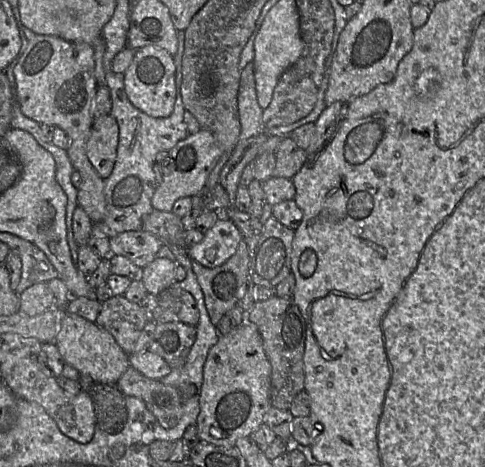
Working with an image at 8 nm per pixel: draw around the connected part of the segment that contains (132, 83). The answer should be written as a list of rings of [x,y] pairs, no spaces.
[[[155,46],[136,50],[123,80],[127,97],[137,109],[153,118],[167,118],[172,114],[176,100],[176,66],[174,57],[166,50]]]

